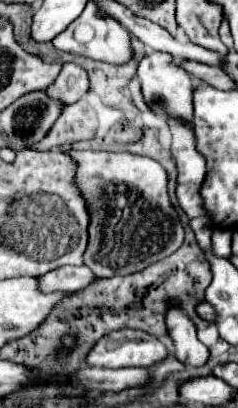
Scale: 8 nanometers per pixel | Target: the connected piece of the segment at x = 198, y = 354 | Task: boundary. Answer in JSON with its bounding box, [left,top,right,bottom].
[166,300,208,366]

